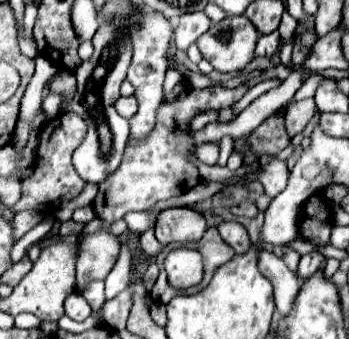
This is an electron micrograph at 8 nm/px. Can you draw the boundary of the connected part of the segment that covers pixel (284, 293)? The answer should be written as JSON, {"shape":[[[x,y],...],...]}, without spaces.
{"shape":[[[260,251],[258,267],[260,267],[262,275],[274,285],[276,309],[280,311],[282,317],[286,317],[294,309],[294,301],[296,301],[304,281],[298,279],[298,275],[292,273],[280,257],[276,257],[268,251]]]}

